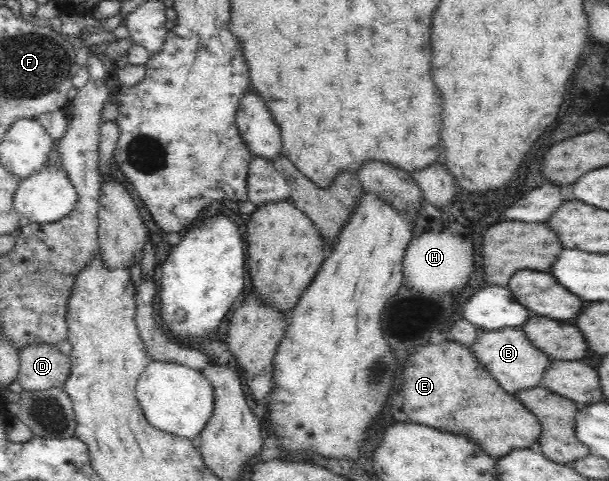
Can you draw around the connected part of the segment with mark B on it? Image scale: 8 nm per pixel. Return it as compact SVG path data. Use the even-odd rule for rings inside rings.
M505 326L499 330L479 331L475 341L468 347L475 361L495 378L501 389L511 395L524 388L541 385L544 368L549 363L547 355L531 344L520 327Z

